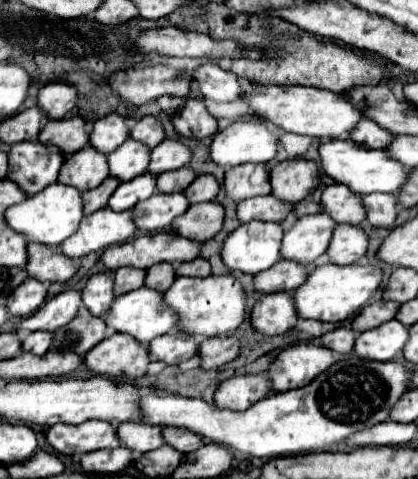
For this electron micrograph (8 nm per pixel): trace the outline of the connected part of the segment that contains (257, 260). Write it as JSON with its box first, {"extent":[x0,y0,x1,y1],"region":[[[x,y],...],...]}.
{"extent":[221,222,283,274],"region":[[[247,222],[235,228],[221,244],[221,258],[229,270],[239,270],[245,274],[259,274],[267,268],[271,268],[275,262],[283,260],[281,258],[281,240],[283,240],[283,230],[277,222]]]}

